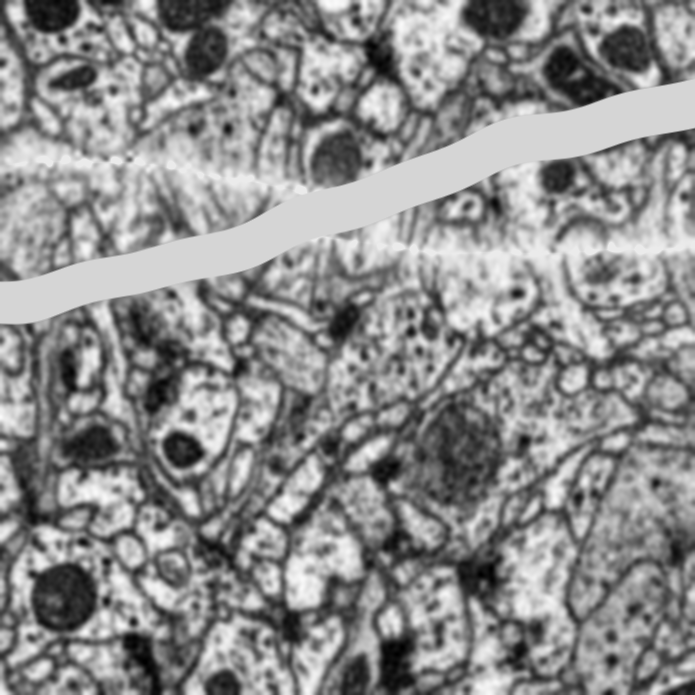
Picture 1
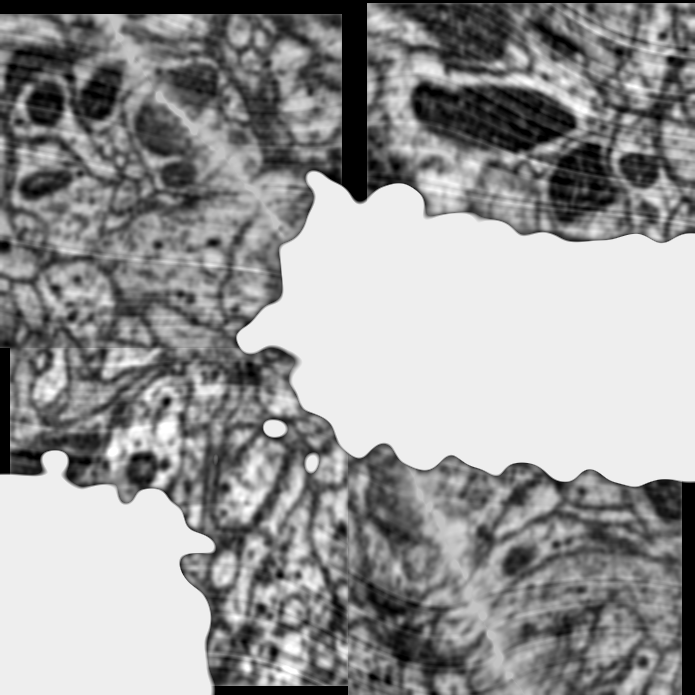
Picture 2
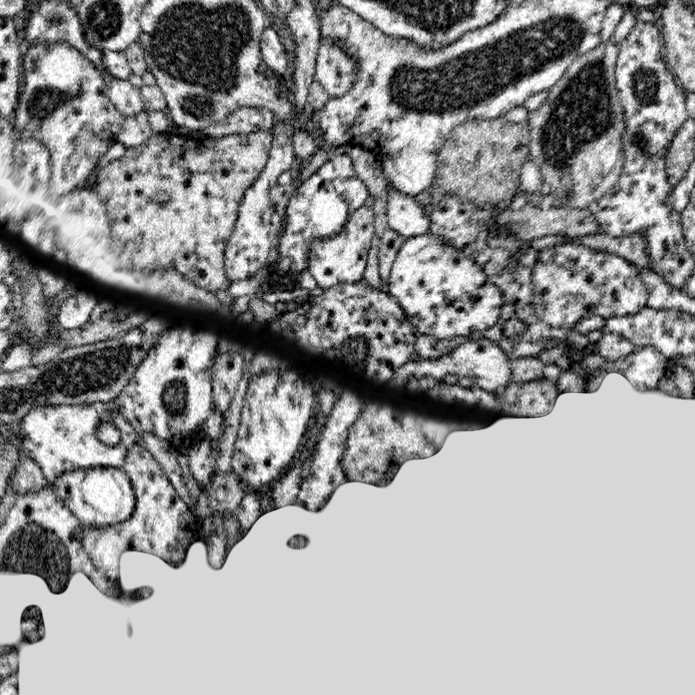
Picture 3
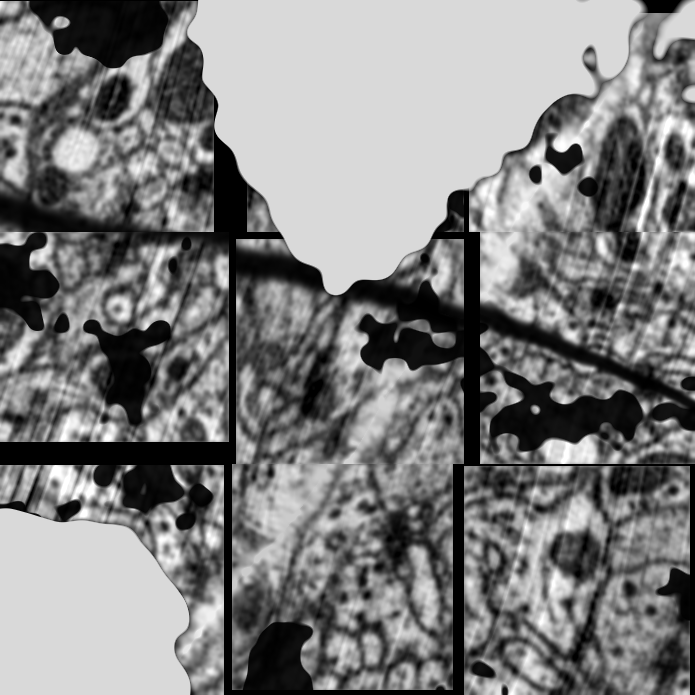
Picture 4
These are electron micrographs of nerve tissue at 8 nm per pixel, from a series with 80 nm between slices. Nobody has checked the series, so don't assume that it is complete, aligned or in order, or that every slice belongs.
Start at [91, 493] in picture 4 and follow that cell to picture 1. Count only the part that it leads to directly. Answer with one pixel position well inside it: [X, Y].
[115, 491]

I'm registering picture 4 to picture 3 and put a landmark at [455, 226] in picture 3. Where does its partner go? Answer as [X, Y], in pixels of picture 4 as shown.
[546, 254]

